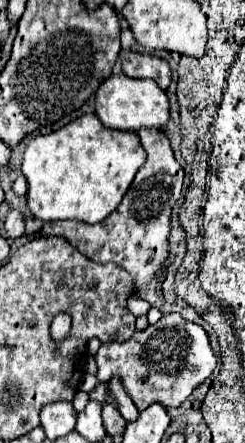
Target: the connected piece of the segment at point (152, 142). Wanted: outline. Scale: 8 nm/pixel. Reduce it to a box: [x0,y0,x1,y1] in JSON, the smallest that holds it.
[40,131,184,293]

